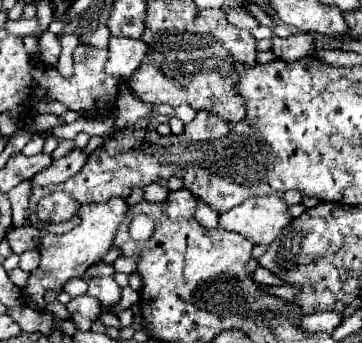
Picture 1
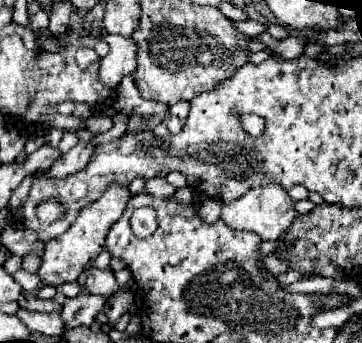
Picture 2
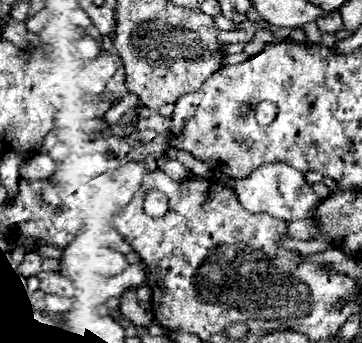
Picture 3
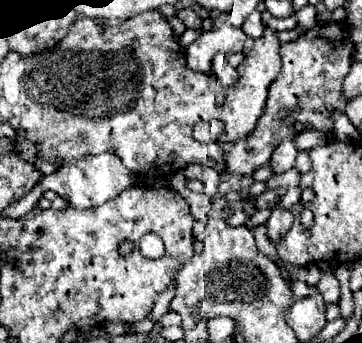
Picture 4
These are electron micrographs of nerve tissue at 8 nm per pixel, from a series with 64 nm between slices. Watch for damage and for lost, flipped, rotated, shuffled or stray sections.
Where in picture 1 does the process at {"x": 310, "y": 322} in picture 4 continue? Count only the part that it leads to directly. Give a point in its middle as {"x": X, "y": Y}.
{"x": 129, "y": 19}

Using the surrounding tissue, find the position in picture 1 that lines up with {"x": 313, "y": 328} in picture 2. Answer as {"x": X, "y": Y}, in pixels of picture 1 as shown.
{"x": 313, "y": 328}

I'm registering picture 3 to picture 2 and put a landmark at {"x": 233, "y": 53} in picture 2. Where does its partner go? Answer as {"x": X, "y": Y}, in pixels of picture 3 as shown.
{"x": 220, "y": 54}

